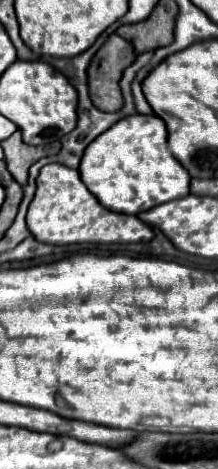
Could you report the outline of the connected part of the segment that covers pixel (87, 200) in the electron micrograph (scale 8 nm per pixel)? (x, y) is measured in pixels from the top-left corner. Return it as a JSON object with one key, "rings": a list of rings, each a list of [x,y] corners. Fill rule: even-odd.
{"rings":[[[49,163],[39,171],[37,191],[27,211],[27,225],[37,241],[53,245],[69,243],[137,243],[151,241],[153,229],[135,215],[123,215],[99,205],[95,195],[83,185],[79,171]]]}

